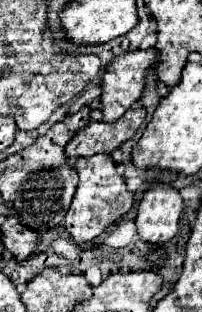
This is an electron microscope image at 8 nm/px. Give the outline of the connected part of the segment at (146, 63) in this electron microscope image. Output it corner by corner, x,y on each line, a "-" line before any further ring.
134,50
118,56
102,76
102,112
106,122
116,122
136,104
146,86
146,72
158,62
158,50

